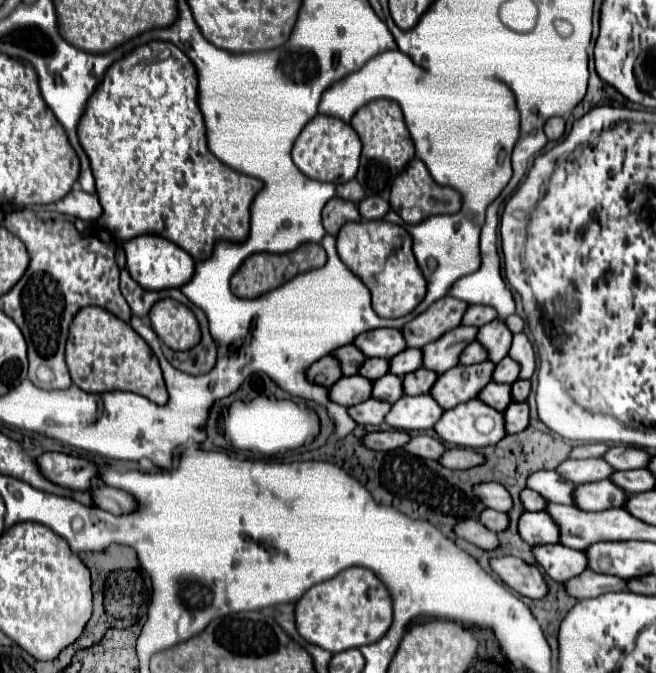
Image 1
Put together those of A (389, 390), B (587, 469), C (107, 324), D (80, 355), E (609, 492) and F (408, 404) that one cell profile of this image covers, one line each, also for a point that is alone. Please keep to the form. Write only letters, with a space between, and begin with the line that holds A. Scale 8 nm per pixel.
A
B
C D
E
F

